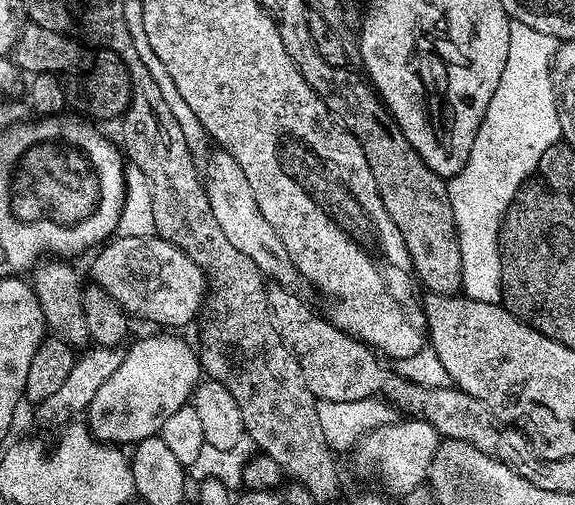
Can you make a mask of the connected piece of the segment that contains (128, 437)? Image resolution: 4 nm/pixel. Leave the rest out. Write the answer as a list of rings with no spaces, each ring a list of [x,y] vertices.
[[[156,333],[138,340],[124,354],[118,367],[94,395],[86,423],[94,437],[109,445],[135,445],[159,434],[171,414],[184,407],[202,377],[199,354],[174,333]]]

